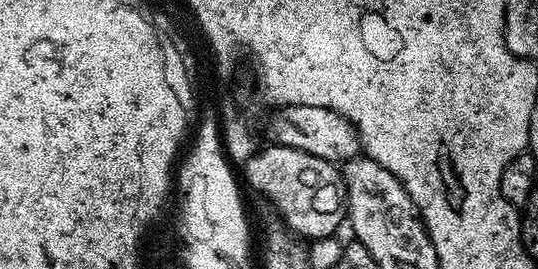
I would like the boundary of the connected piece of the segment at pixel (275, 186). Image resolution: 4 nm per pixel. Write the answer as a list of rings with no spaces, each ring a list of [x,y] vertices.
[[[280,144],[264,146],[259,152],[247,156],[247,180],[263,196],[275,203],[274,211],[280,220],[304,241],[320,240],[336,235],[345,220],[347,191],[336,165],[328,160],[313,158],[296,148]]]

